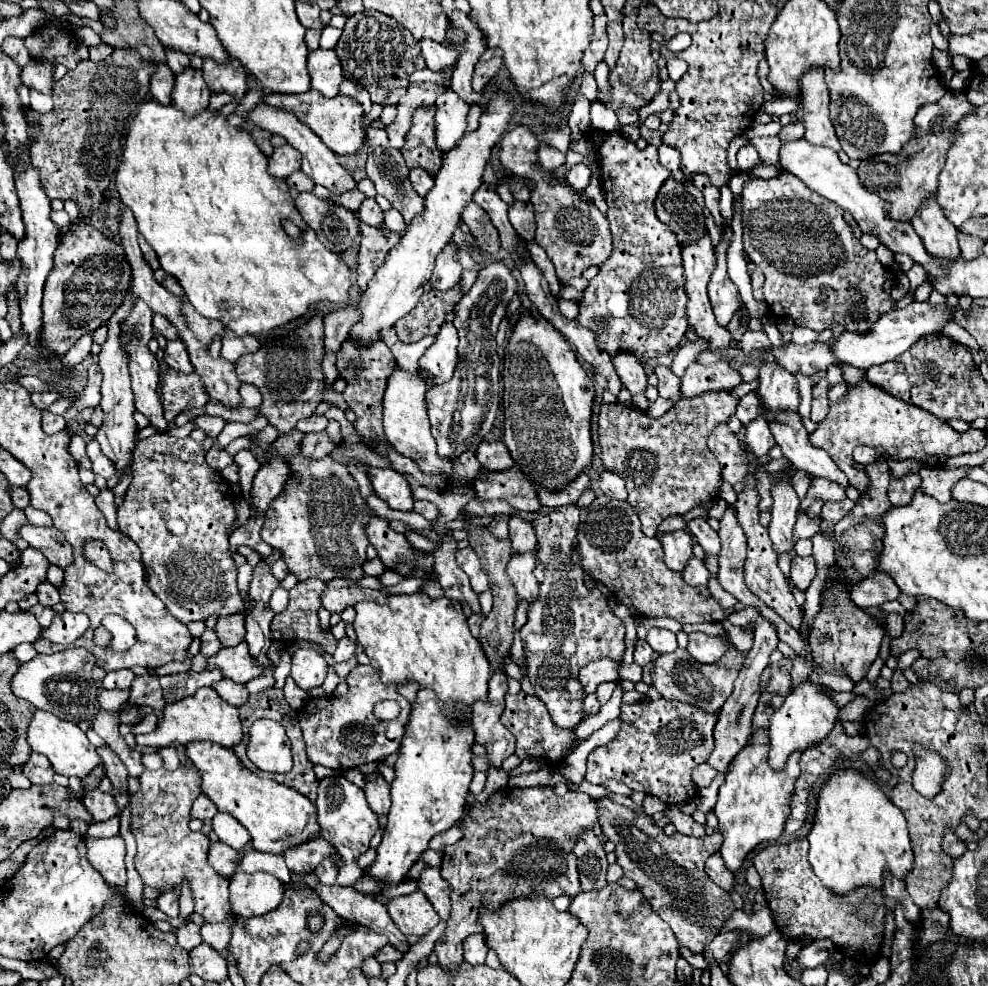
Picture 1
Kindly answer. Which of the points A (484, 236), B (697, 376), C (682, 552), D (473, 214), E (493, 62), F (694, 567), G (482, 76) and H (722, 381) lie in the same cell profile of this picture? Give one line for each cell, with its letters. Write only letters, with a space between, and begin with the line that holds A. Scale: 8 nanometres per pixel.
A D
B H
C
E G
F

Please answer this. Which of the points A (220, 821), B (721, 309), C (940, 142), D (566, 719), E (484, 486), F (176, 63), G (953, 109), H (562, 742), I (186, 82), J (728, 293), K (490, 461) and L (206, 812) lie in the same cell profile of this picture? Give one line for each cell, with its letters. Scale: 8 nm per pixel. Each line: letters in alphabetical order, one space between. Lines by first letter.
A
B J
C G
D
E
F
H
I
K
L

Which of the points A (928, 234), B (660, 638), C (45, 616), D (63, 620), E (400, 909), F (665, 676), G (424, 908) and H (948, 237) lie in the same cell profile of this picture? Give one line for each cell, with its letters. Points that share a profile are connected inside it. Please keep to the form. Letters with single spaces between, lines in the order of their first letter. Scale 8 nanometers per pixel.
A H
B
C
D
E G
F

